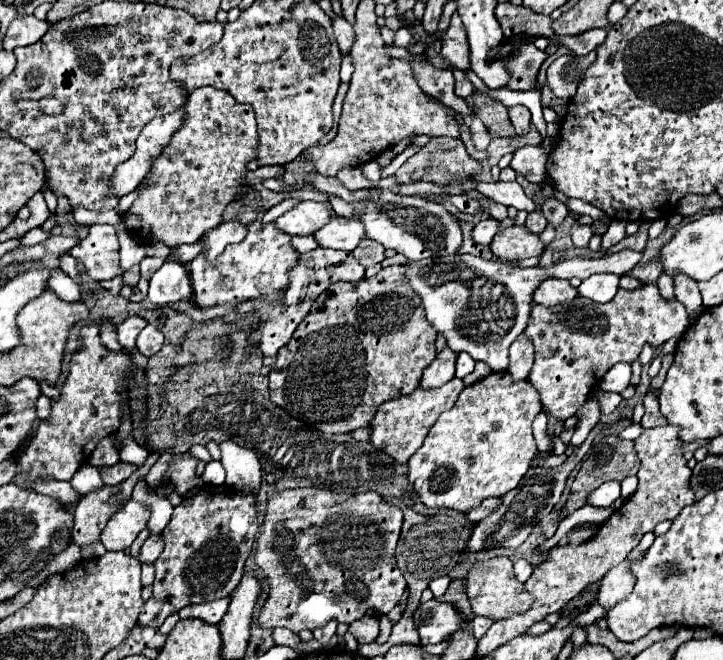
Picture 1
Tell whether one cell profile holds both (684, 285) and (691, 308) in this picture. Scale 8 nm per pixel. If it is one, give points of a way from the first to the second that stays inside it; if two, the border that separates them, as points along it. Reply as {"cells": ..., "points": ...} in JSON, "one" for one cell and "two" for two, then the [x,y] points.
{"cells":"one","points":[[688,300]]}

